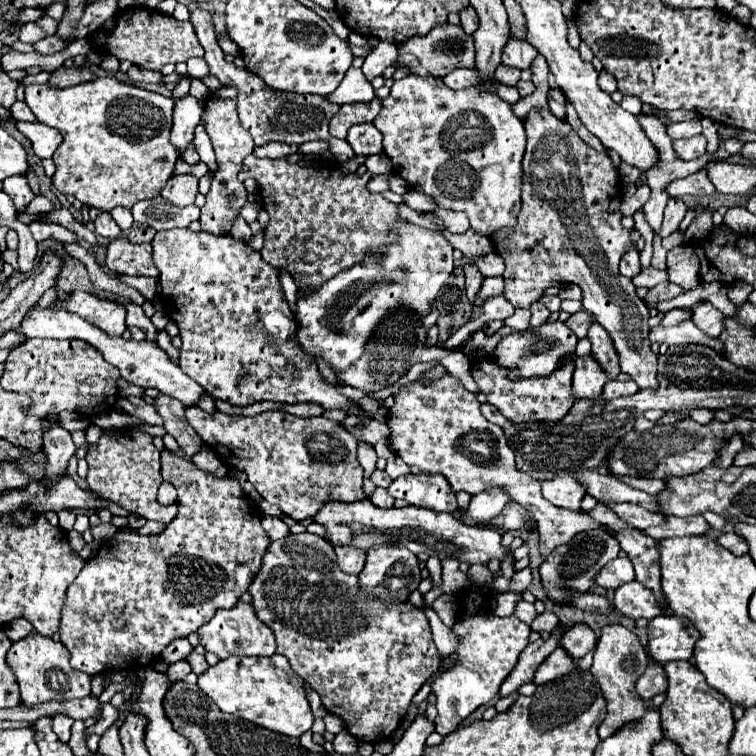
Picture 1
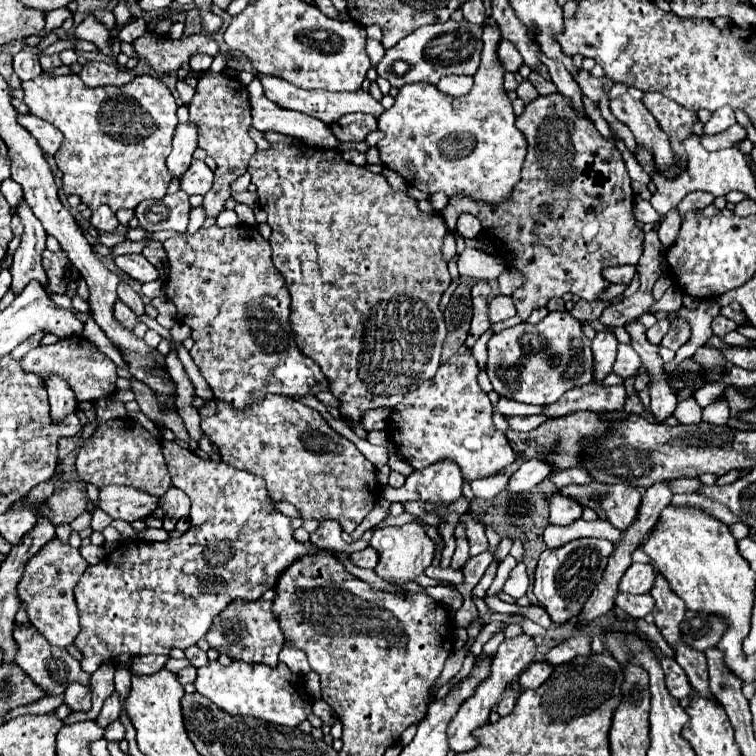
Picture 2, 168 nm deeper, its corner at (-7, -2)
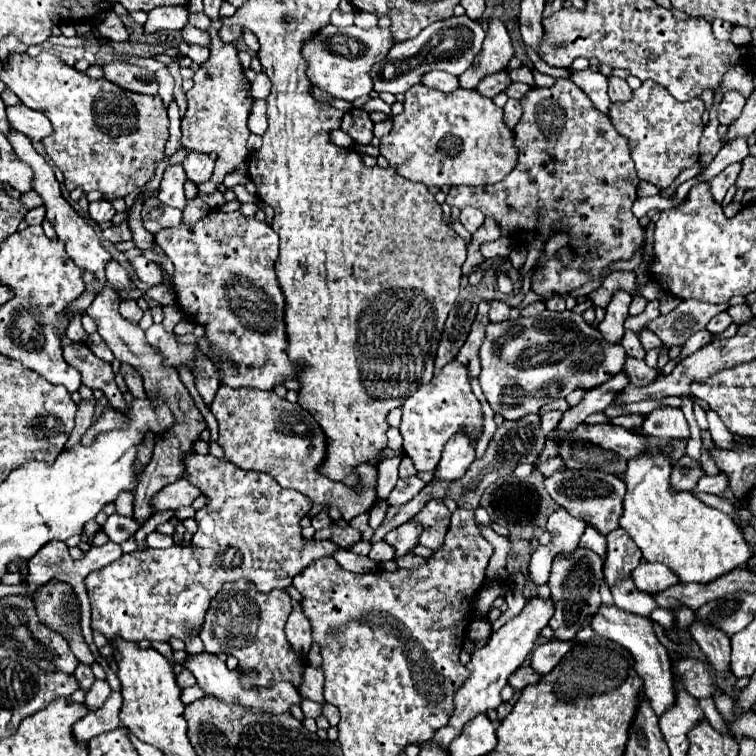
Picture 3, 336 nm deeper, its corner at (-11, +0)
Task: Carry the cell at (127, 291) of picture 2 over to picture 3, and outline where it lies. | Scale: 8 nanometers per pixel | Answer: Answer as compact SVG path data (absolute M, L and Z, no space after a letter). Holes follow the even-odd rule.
M108 260L108 264L106 264L106 280L112 284L112 286L116 286L118 290L132 290L134 288L134 284L132 284L132 280L128 278L128 272L118 264L118 260Z

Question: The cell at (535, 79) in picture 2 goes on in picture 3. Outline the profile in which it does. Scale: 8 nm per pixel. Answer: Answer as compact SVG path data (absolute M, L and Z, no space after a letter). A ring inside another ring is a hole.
M520 66L520 68L516 68L516 70L510 70L510 68L508 68L508 74L512 76L512 82L524 82L524 84L534 86L532 70L530 70L530 68L526 68L526 66Z

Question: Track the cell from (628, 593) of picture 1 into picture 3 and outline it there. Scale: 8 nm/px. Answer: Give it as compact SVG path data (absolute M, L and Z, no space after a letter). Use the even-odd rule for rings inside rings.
M632 576L616 582L612 586L612 596L614 596L614 604L632 612L632 614L640 614L640 616L650 616L650 612L656 606L656 602L652 600L650 594L646 592L638 592L636 584L632 584Z

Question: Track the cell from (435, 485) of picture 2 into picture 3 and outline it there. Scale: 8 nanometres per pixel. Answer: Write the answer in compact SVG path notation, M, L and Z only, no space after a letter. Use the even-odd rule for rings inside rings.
M454 436L452 440L448 440L448 444L444 446L442 458L438 462L436 468L436 478L440 480L456 480L462 478L464 472L468 470L468 466L474 462L476 452L474 452L472 440L468 440L468 436Z

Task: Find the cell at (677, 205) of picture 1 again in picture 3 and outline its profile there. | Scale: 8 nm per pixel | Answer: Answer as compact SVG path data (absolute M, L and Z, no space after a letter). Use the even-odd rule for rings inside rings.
M736 162L736 164L730 164L728 168L724 168L718 176L714 176L714 178L710 180L712 196L714 196L718 202L722 202L722 200L724 200L724 196L726 196L728 188L736 182L736 178L738 178L738 174L740 174L740 170L742 170L742 164L740 164L740 162Z

